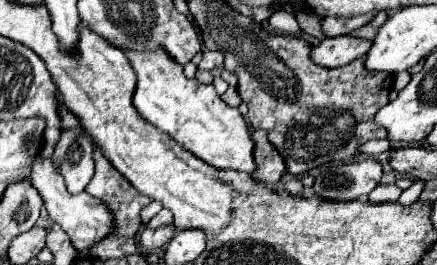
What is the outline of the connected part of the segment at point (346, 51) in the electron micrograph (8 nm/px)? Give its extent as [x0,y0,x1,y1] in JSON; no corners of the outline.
[312,36,372,68]

